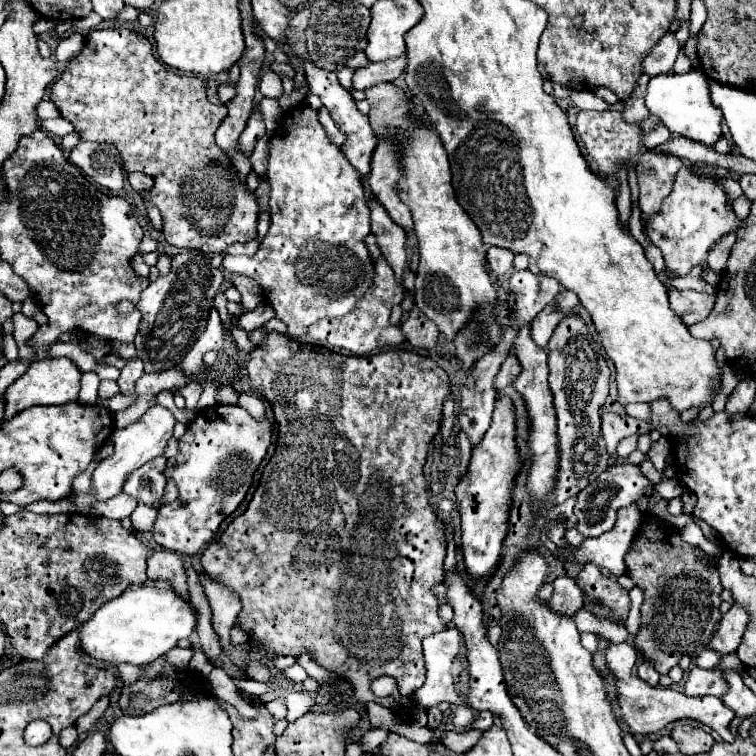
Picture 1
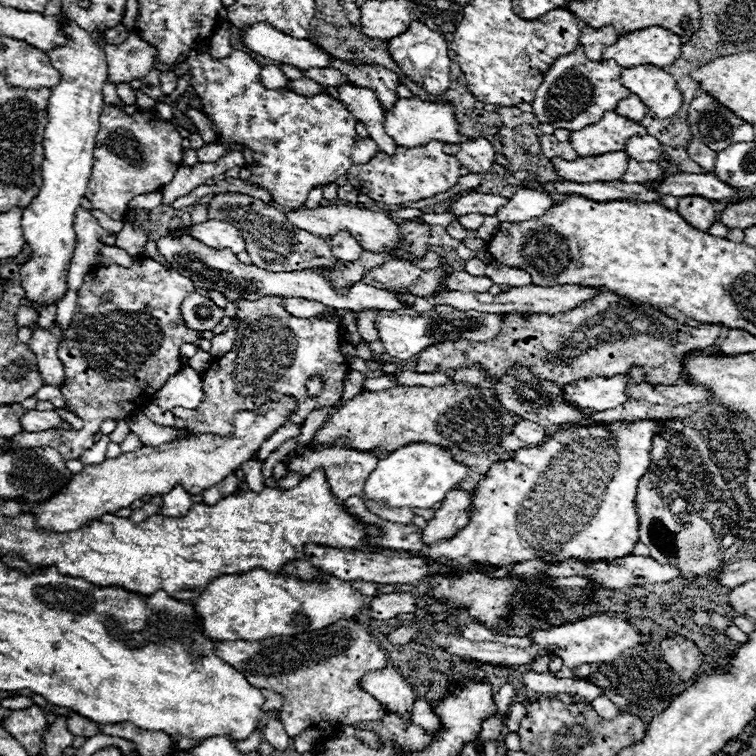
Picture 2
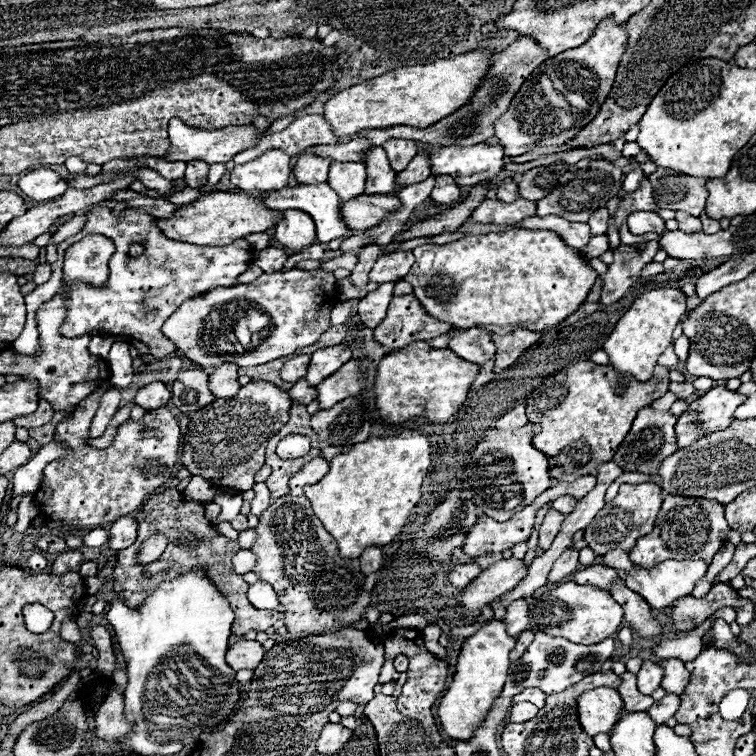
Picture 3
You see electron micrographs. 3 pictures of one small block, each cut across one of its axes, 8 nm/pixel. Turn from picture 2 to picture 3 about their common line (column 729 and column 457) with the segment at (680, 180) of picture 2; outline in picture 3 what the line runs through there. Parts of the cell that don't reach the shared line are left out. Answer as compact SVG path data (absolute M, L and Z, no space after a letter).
M436 176L436 186L432 190L432 198L438 204L452 204L460 198L460 186L452 180L452 176Z

